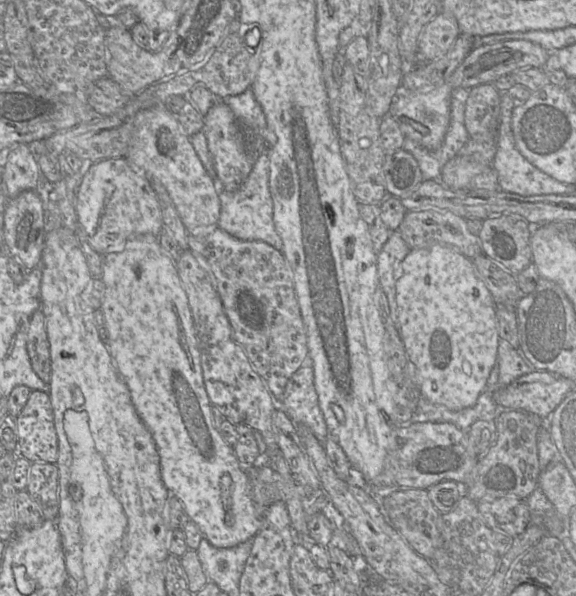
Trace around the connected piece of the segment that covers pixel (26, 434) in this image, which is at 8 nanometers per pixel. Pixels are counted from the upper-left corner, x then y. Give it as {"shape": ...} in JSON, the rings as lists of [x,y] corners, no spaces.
{"shape":[[[32,391],[26,405],[16,417],[17,456],[31,463],[56,463],[58,436],[54,425],[54,412],[49,393]]]}

